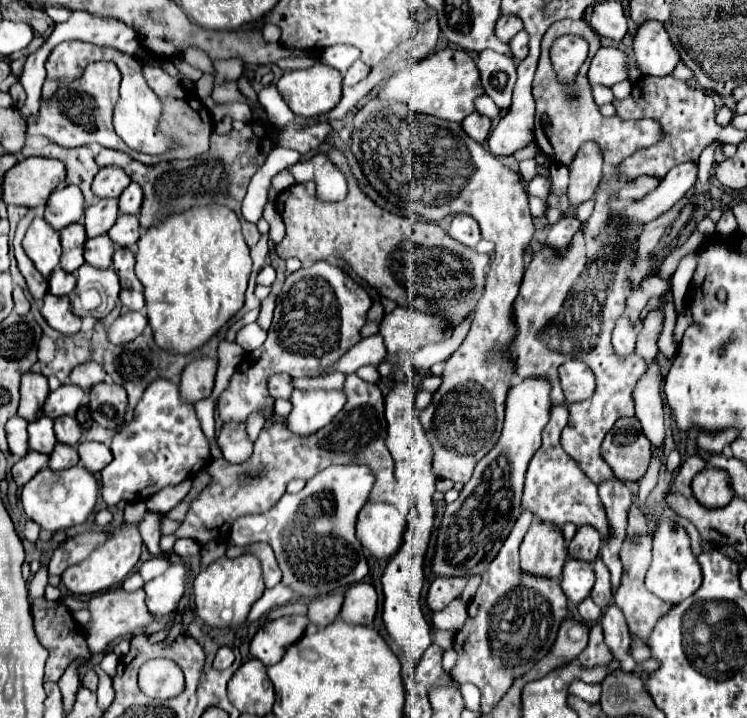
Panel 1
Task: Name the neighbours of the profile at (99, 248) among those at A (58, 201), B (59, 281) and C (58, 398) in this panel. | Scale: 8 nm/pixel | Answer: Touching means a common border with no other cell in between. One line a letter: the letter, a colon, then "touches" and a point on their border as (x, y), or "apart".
A: apart
B: apart
C: apart

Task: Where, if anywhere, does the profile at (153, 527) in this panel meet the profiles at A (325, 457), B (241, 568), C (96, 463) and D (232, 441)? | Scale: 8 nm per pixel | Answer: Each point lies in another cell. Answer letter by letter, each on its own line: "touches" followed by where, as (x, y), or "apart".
A: touches (158, 544)
B: apart
C: apart
D: apart

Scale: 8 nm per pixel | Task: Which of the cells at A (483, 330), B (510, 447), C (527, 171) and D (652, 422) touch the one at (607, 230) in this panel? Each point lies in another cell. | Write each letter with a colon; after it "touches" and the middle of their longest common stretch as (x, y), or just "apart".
A: touches (514, 326)
B: touches (541, 377)
C: apart
D: touches (634, 388)

